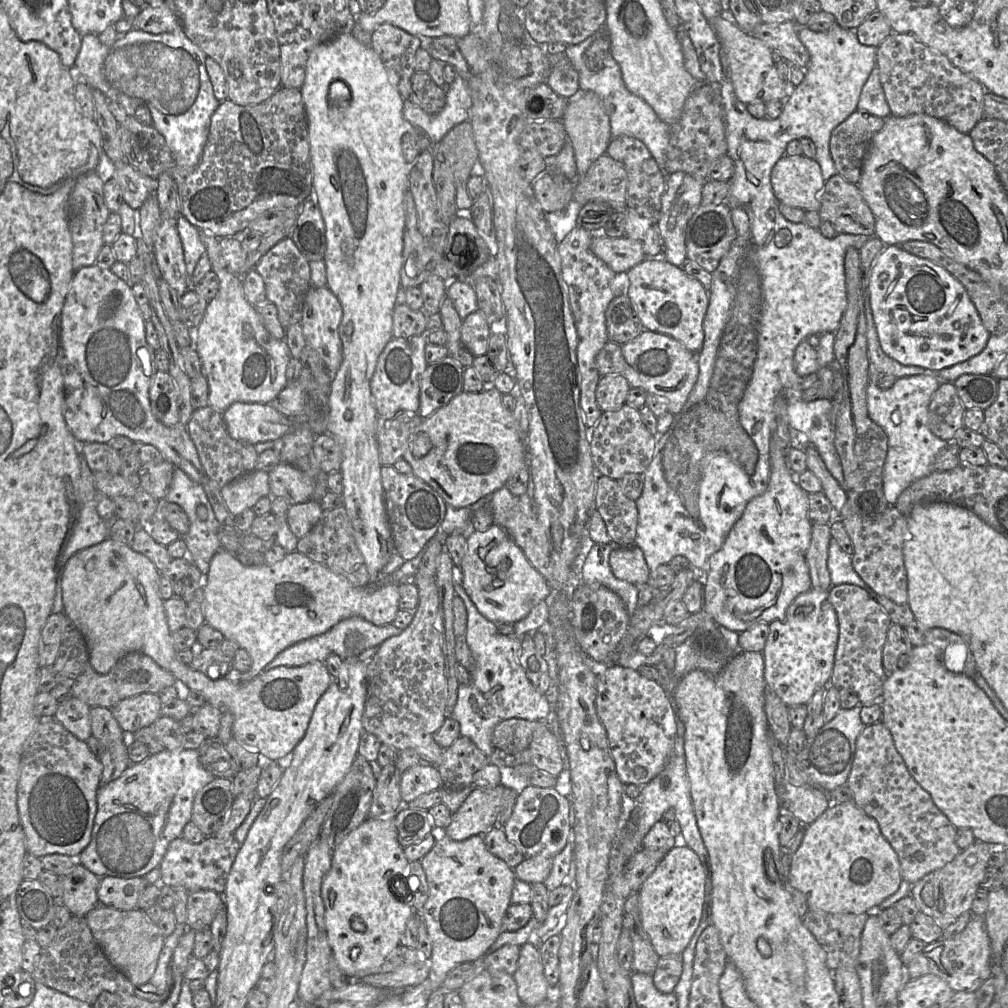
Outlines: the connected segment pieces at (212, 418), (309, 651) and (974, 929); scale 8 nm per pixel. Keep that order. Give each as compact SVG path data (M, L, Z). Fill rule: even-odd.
M210 406L194 409L186 428L196 447L205 475L220 488L255 470L258 453L251 443L234 439L228 434L222 412Z
M354 616L341 620L323 634L298 642L279 653L270 663L268 663L261 673L267 673L278 666L298 667L313 661L325 662L326 658L334 653L343 660L349 656L358 656L365 649L376 649L386 639L401 633L401 629L392 623L377 626L363 619Z
M972 916L960 933L926 944L906 966L908 979L934 974L954 991L974 992L991 976L991 946L983 916Z

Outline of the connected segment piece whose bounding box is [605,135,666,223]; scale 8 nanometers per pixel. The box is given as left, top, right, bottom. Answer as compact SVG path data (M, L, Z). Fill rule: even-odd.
M624 135L612 138L605 154L622 164L626 170L626 209L633 209L656 223L661 211L661 197L666 188L666 173L661 171L648 148L637 138Z

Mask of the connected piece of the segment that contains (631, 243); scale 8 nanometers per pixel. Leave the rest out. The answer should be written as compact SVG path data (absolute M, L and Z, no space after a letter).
M594 234L590 248L616 274L627 273L646 259L641 243L626 236L610 238Z

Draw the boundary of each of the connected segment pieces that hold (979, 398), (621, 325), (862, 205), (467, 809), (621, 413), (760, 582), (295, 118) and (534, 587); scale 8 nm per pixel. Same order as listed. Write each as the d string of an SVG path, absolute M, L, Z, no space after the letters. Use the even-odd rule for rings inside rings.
M961 375L954 386L966 410L985 410L998 395L998 380L991 375Z
M626 294L615 296L605 312L609 341L623 345L640 335L643 326L635 307Z
M838 173L825 182L821 194L819 209L821 220L830 222L837 233L873 236L875 234L875 218L864 201L857 184L846 181Z
M502 784L492 788L473 788L459 809L452 814L451 822L444 829L445 834L455 841L485 834L495 826L505 790Z
M626 403L619 410L603 412L597 424L590 430L592 461L601 475L619 480L628 473L643 474L650 465L656 436L643 423L639 409Z
M771 437L770 464L771 476L767 490L752 499L746 506L742 516L730 530L723 546L712 555L709 573L703 591L703 608L690 614L684 621L669 630L657 629L658 646L649 656L640 656L641 663L656 665L663 660L668 648L677 648L690 637L703 623L704 613L710 614L714 620L726 628L738 633L744 632L758 623L771 623L783 619L786 611L795 598L812 588L806 554L812 536L812 521L809 518L809 494L802 489L792 473L788 463L790 448L779 437Z
M280 87L268 100L256 105L237 105L230 100L221 102L211 117L210 129L205 143L202 157L194 169L184 169L177 165L172 152L170 151L164 137L154 126L141 124L134 115L129 115L123 123L119 124L119 138L122 152L129 165L142 174L158 180L162 173L168 173L177 186L177 193L180 206L180 214L185 217L193 226L207 234L217 238L232 237L236 233L248 228L249 224L266 210L300 208L305 200L313 196L312 186L312 165L310 160L310 150L308 143L308 128L305 107L299 89Z
M492 524L485 531L473 531L467 536L466 541L467 551L459 567L461 584L478 611L490 621L514 624L549 596L550 587L546 579L531 565L521 548L502 526Z

